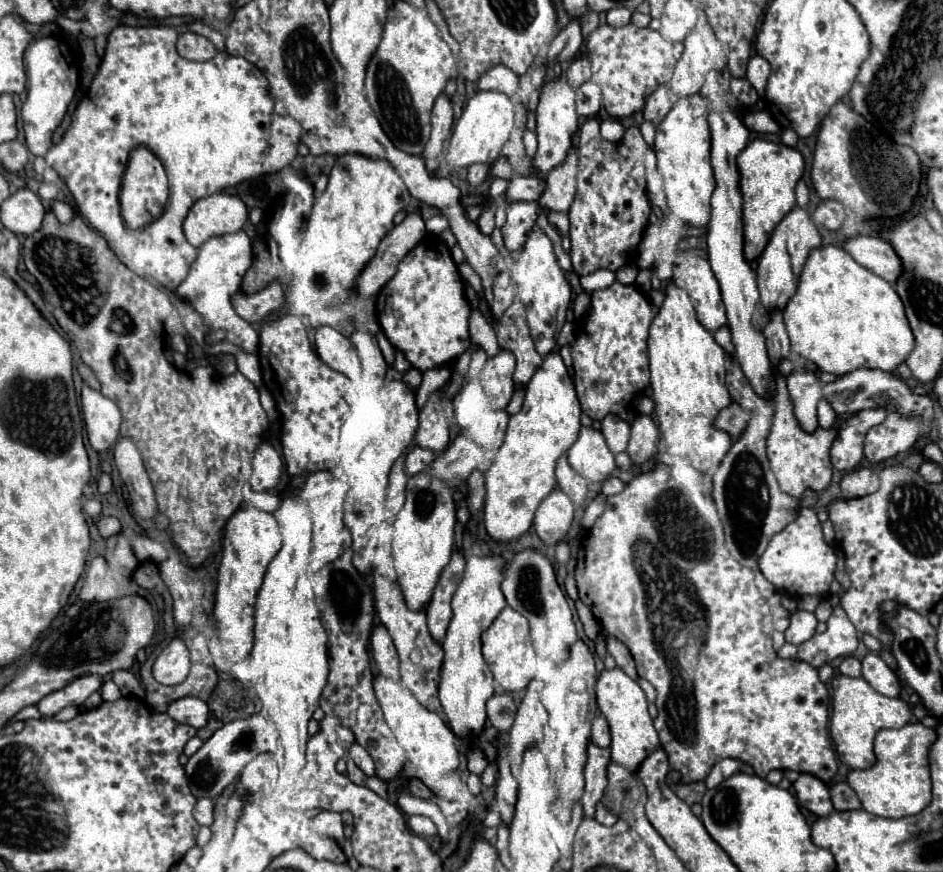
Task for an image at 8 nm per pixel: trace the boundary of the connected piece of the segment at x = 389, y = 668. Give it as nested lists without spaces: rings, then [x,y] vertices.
[[[383,624],[375,626],[375,630],[371,634],[371,652],[373,652],[373,660],[377,664],[377,670],[383,676],[397,682],[399,680],[399,658],[397,658],[395,644]]]

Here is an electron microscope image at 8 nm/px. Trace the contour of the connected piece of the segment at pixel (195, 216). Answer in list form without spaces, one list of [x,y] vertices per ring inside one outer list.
[[[223,192],[211,194],[191,206],[183,222],[183,232],[185,238],[197,248],[211,236],[223,236],[241,230],[247,218],[249,212],[241,198]]]

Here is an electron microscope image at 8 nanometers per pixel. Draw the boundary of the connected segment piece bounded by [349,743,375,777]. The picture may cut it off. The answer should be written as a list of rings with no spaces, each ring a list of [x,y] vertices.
[[[354,743],[349,749],[350,757],[354,760],[357,766],[368,776],[375,775],[375,763],[370,754],[357,743]]]

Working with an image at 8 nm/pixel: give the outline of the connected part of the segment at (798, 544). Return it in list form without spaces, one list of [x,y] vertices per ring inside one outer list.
[[[801,508],[797,520],[793,520],[785,530],[775,534],[759,558],[759,570],[763,576],[779,590],[789,592],[791,596],[825,596],[829,584],[835,578],[837,554],[833,546],[823,540],[821,522],[811,508]]]

